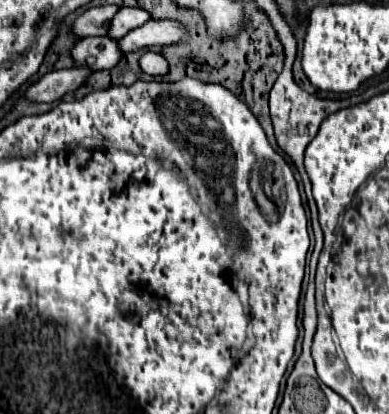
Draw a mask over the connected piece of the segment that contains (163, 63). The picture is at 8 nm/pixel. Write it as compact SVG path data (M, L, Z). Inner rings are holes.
M147 50L141 58L139 58L139 66L143 72L151 74L151 76L163 76L167 72L167 60L157 54L157 52L151 52Z

